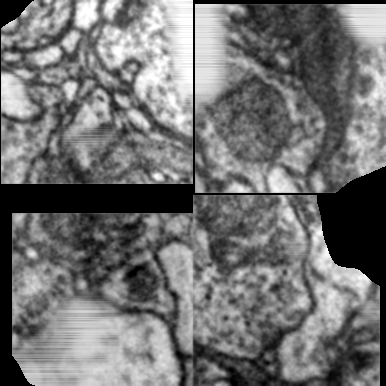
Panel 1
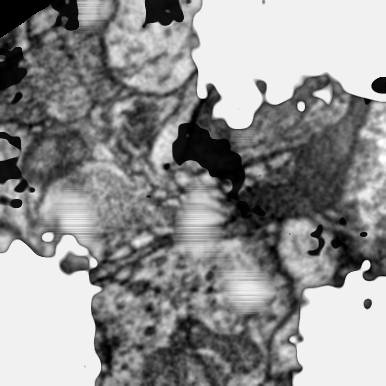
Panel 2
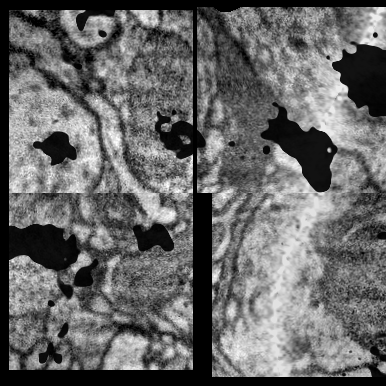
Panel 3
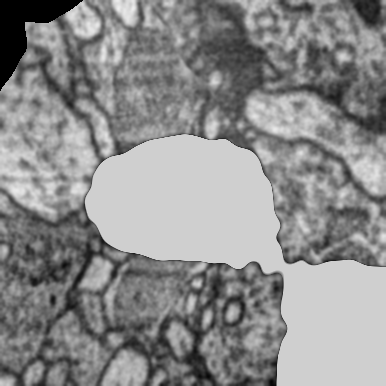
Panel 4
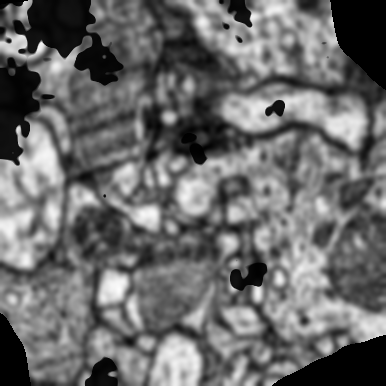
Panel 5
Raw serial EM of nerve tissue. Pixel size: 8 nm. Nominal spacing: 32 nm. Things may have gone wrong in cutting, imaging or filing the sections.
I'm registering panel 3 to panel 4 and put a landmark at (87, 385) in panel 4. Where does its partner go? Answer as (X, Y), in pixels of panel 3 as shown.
(92, 359)

